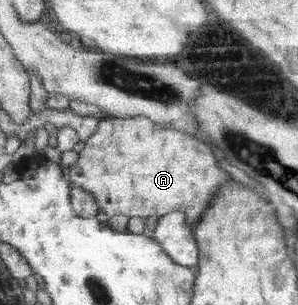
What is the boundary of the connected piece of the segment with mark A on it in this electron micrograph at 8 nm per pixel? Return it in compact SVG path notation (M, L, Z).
M109 116L102 118L96 133L94 133L90 139L85 141L85 148L81 151L77 161L67 170L67 177L72 186L75 185L76 187L81 187L82 189L93 193L94 198L96 198L97 203L99 204L99 209L105 212L109 217L114 217L114 215L145 218L157 216L159 219L167 213L182 212L187 214L187 224L192 228L195 228L199 221L202 220L203 213L211 207L211 203L216 199L219 189L222 188L224 184L227 184L228 180L231 180L230 175L218 167L218 160L216 160L214 153L212 153L212 149L210 149L206 142L196 138L196 136L187 134L186 132L158 125L155 121L152 121L146 116L126 118Z

